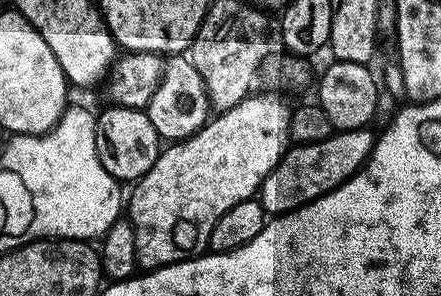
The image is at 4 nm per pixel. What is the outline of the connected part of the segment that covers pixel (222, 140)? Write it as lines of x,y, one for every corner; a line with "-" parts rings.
252,93
246,99
242,99
237,105
233,105
233,109
220,111
214,117
208,119
206,125
197,134
189,136
188,139
172,142
160,150
153,169
149,169
149,173
145,173
142,179
134,184
135,192
132,195
130,192
129,195
129,218
131,224
135,226
135,232
137,233
137,257
139,258
140,268
167,267
171,263
180,263
182,259
193,259
196,255
204,254
210,248
213,225
217,225
217,221
221,221
221,213
229,213
229,209
233,209
233,205
241,205
241,201
256,198
259,188
262,187
265,181
265,177
269,177
269,173
273,173
275,166
287,154
289,144
292,142
291,130
289,129
291,108
292,104
290,102
286,103
279,95
258,95
258,93

